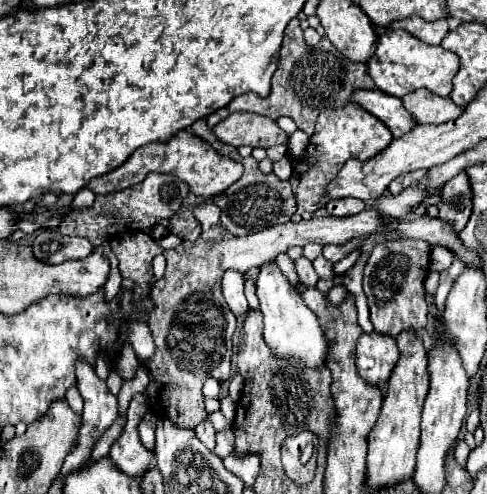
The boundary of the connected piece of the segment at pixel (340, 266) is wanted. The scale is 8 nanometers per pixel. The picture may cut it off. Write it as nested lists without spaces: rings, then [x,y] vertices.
[[[351,252],[351,254],[345,256],[343,260],[339,260],[339,262],[333,266],[333,270],[341,276],[341,274],[345,274],[345,272],[355,264],[355,262],[357,262],[357,252]]]

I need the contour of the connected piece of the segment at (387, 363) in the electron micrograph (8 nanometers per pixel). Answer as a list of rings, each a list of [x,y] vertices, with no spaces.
[[[371,332],[359,338],[355,364],[359,376],[365,382],[373,386],[385,384],[397,360],[399,360],[399,350],[397,350],[397,342],[391,336],[381,336],[377,332]]]

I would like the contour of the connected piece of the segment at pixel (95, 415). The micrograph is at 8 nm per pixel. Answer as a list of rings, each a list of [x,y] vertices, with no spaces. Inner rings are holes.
[[[77,360],[77,364],[75,364],[75,378],[77,378],[77,390],[79,390],[79,394],[83,398],[83,404],[85,404],[83,406],[83,422],[81,422],[81,430],[77,434],[77,442],[75,442],[73,450],[67,454],[67,458],[63,462],[61,474],[71,474],[73,470],[79,470],[87,462],[87,458],[89,458],[95,442],[117,420],[117,398],[107,390],[105,382],[97,378],[93,366],[87,364],[85,360]]]

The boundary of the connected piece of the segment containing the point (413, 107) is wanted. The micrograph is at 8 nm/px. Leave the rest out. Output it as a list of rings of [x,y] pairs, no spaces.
[[[415,90],[401,98],[405,110],[411,114],[415,124],[441,124],[461,116],[461,106],[453,104],[451,98],[433,96],[433,92]]]

